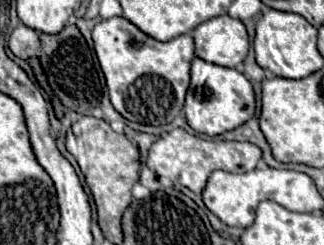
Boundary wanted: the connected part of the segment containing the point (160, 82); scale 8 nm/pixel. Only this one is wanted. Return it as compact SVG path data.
M126 18L102 20L92 30L94 50L106 76L110 102L126 120L138 124L170 124L184 106L184 94L190 84L190 62L194 58L194 40L182 34L170 42L158 42L140 32Z

